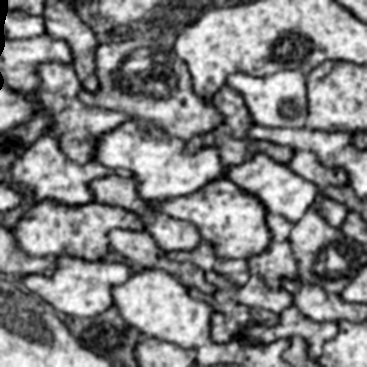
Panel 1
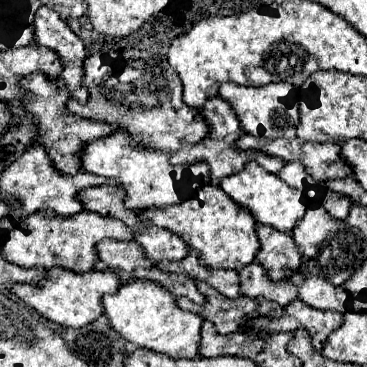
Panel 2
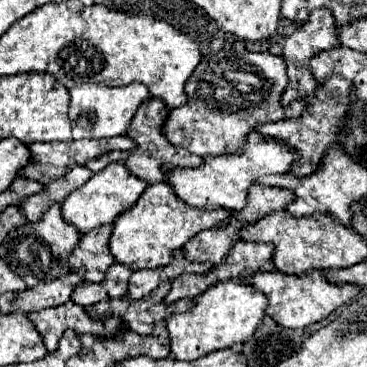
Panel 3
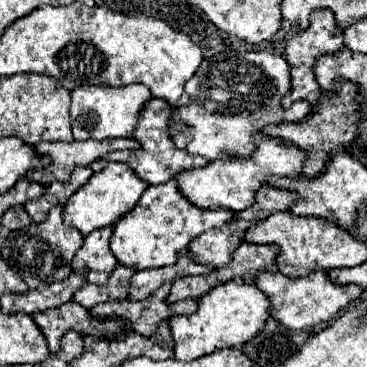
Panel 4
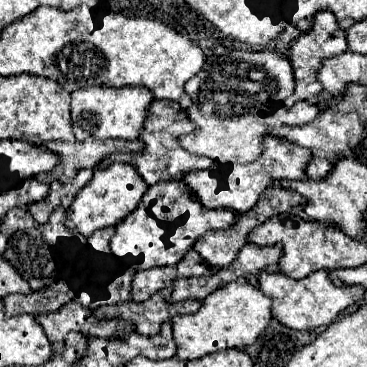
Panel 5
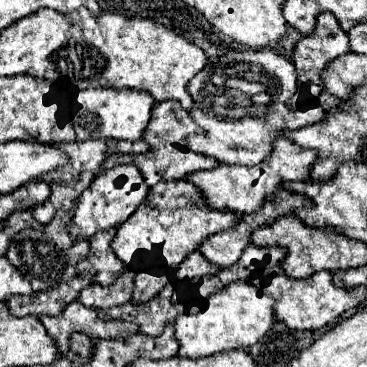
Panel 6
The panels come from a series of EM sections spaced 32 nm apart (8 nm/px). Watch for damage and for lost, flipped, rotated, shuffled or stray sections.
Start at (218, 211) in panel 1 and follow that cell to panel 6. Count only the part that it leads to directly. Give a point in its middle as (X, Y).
(174, 221)

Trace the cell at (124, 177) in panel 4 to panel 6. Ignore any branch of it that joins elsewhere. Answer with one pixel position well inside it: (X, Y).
(115, 195)

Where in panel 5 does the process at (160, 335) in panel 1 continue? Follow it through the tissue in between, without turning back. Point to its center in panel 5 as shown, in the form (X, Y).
(235, 317)

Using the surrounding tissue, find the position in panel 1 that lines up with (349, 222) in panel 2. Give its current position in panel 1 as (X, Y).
(342, 231)

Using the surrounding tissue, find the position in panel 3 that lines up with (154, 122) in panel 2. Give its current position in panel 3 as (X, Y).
(212, 122)

